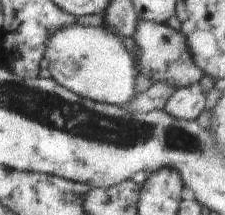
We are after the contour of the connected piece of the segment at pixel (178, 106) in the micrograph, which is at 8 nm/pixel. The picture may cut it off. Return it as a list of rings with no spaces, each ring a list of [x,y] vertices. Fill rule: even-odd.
[[[198,83],[176,88],[164,103],[164,110],[177,119],[196,121],[205,109],[206,92]]]

